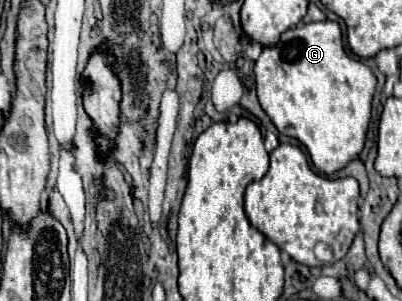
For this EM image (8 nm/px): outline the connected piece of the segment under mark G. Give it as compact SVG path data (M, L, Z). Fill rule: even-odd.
M310 22L286 30L276 46L262 50L254 76L264 112L282 134L306 146L320 172L332 174L362 152L376 76L346 54L338 22Z

